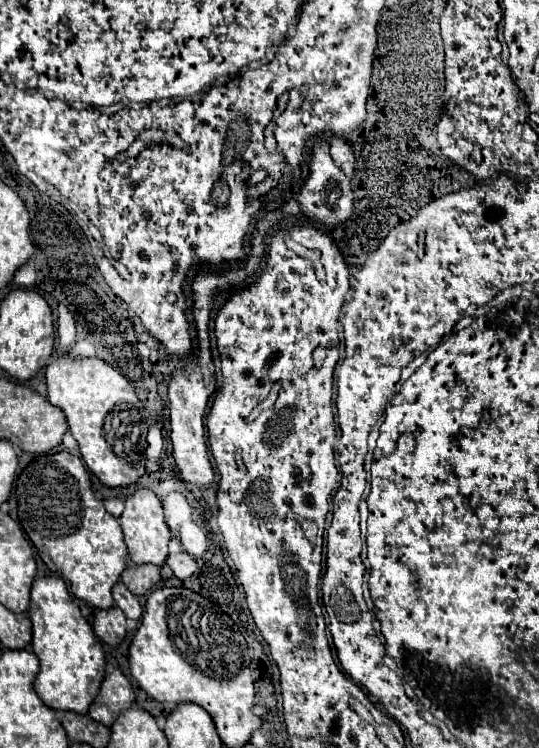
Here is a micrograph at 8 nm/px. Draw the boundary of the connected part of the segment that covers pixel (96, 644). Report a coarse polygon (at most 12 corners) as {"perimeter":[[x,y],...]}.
{"perimeter":[[58,576],[28,616],[36,694],[86,714],[106,676],[92,626]]}

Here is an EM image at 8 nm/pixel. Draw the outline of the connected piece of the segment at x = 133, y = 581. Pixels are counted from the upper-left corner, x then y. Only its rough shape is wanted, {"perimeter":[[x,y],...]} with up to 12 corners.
{"perimeter":[[154,564],[126,568],[124,586],[146,596],[160,584]]}

